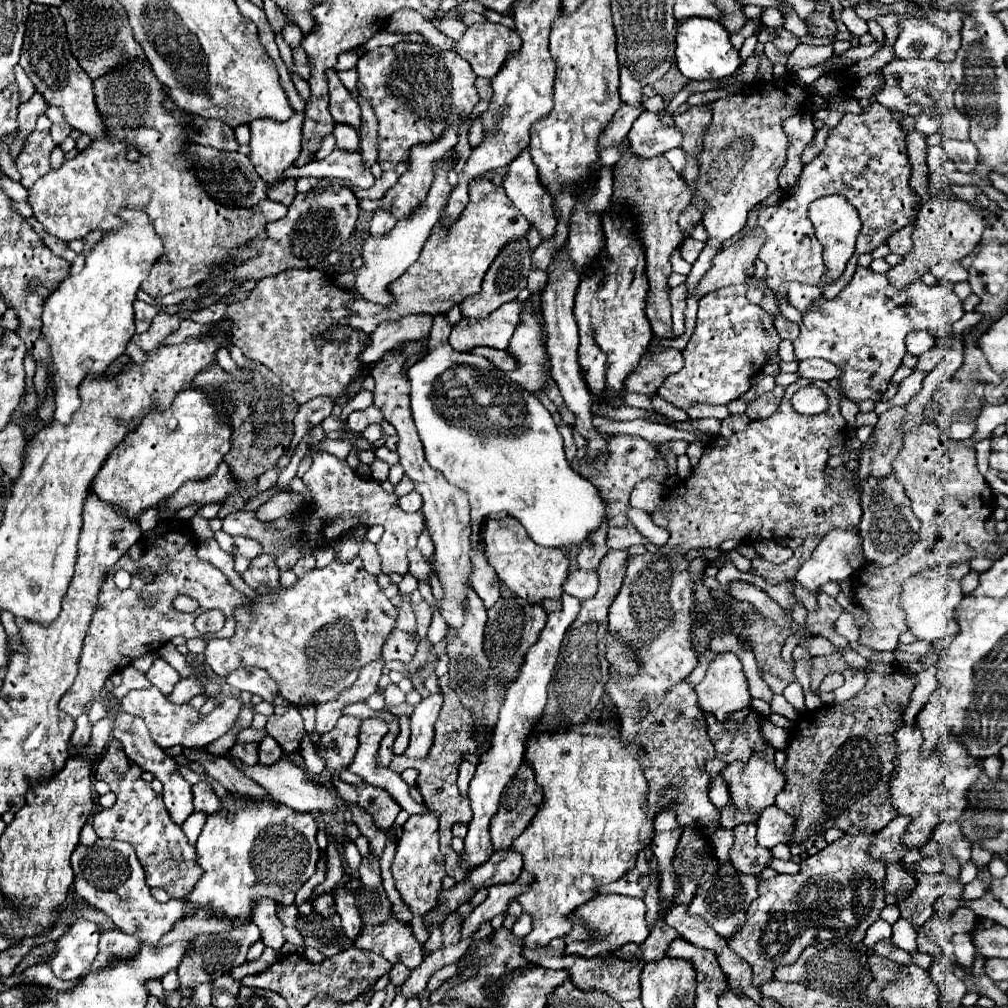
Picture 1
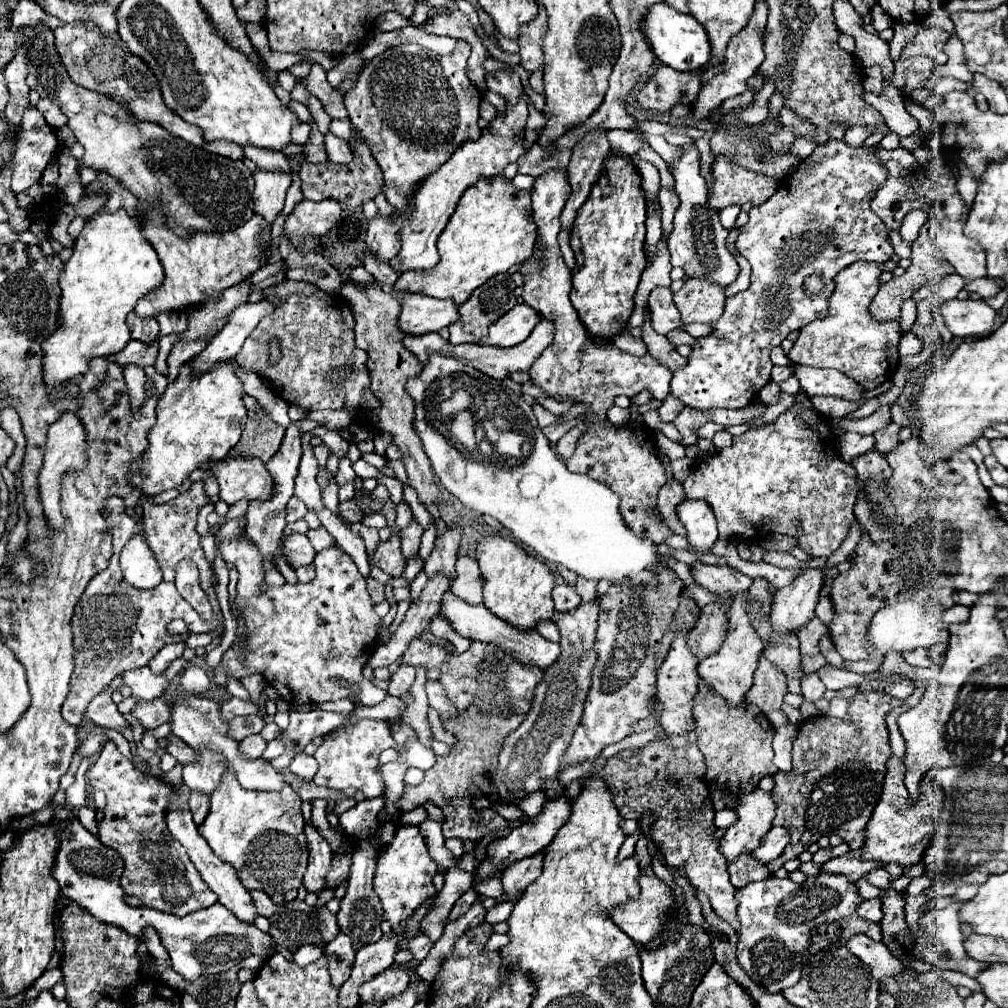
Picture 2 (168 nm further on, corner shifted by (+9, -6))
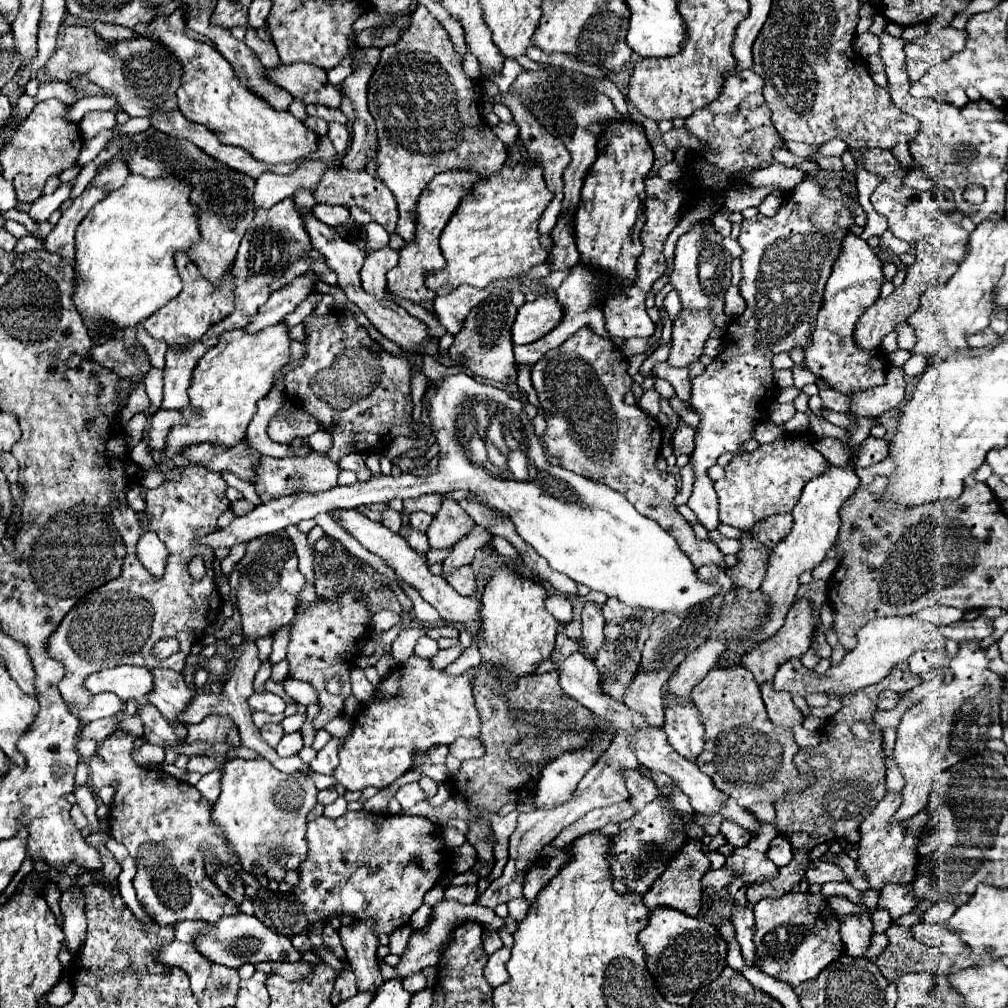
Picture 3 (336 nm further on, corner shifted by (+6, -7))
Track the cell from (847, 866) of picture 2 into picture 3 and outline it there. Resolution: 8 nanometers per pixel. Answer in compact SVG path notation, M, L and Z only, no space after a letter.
M822 860L810 862L810 866L806 868L806 880L808 880L808 884L824 884L824 882L832 882L832 880L848 882L848 878L844 876L844 872L838 866L830 864L830 862L822 862Z

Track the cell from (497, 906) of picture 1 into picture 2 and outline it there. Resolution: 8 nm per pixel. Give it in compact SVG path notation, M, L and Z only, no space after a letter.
M541 855L521 859L521 863L515 863L513 867L509 867L509 871L505 871L505 875L501 877L503 897L499 901L501 903L515 901L517 893L525 891L525 887L529 887L539 875L541 875Z

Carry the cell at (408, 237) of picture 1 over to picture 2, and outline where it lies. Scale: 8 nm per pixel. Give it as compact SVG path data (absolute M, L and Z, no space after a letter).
M345 281L341 287L341 297L349 301L353 317L355 317L355 343L363 351L367 351L367 369L371 375L371 393L381 401L381 407L371 411L369 425L373 425L377 431L389 433L393 443L401 449L401 459L405 463L407 471L407 485L411 485L417 495L419 503L429 505L441 505L443 493L437 485L437 479L433 475L431 463L421 447L421 439L417 439L417 433L413 431L413 401L409 399L405 391L405 381L413 377L417 371L421 371L423 363L403 345L403 337L397 331L397 319L401 311L401 303L383 291L383 285L379 281L373 283L351 283Z

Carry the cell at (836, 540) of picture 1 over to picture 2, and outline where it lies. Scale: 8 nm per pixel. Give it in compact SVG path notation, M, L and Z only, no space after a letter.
M807 567L799 573L791 585L775 593L771 609L771 623L779 631L797 631L809 619L813 619L819 591L823 585L823 571Z

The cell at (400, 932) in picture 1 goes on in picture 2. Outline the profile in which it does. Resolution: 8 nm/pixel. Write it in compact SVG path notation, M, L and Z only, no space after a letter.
M389 967L359 987L361 1003L369 1003L371 999L385 1001L389 995L405 991L407 985L409 985L409 971L405 967Z

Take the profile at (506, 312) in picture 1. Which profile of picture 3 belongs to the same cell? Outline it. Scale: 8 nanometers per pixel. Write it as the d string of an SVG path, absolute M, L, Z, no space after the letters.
M538 296L534 302L526 302L518 308L518 316L512 328L514 344L530 344L546 336L564 318L564 308L556 296Z

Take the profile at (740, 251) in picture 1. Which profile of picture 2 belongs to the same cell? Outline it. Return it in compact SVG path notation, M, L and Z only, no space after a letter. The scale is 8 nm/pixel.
M693 277L687 279L677 293L673 293L673 303L679 309L683 323L711 323L721 315L721 307L725 303L725 289L709 279Z

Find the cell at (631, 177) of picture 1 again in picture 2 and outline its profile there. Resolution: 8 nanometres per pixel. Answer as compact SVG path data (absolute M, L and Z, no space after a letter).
M645 309L645 321L641 325L641 339L645 341L649 353L657 355L657 359L661 359L661 363L665 363L671 371L679 369L687 363L687 359L675 351L675 345L665 335L659 335L653 331L653 327L649 325L649 311L647 309Z

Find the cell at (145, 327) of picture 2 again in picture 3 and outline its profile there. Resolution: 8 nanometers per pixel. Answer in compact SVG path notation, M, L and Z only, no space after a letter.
M138 324L136 328L138 328L138 334L136 334L136 336L138 336L138 342L140 342L140 346L146 350L148 358L150 358L150 366L154 366L154 368L164 368L164 354L166 354L166 348L168 348L168 346L164 346L160 340L148 336L148 332L144 330L142 324Z

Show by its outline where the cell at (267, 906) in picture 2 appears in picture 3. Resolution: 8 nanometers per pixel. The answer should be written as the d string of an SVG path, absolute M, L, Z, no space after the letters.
M240 870L240 876L242 876L242 880L244 880L244 886L246 886L246 894L248 894L250 898L256 898L256 890L260 888L258 880L256 880L252 874L244 872L244 870Z

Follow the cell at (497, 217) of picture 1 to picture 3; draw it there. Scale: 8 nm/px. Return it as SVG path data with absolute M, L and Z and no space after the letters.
M518 162L514 168L504 166L500 174L488 182L476 184L480 198L464 198L458 212L446 224L440 236L440 248L446 258L446 268L426 276L426 286L436 294L448 294L460 284L486 288L500 276L520 276L534 266L544 264L548 252L540 244L538 220L554 194L546 188L538 162Z

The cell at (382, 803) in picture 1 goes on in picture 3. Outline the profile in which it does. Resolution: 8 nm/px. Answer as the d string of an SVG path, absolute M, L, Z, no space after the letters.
M356 922L356 926L340 928L340 938L346 948L350 966L358 978L358 992L372 992L376 994L384 978L378 970L378 938L372 932L372 922Z

